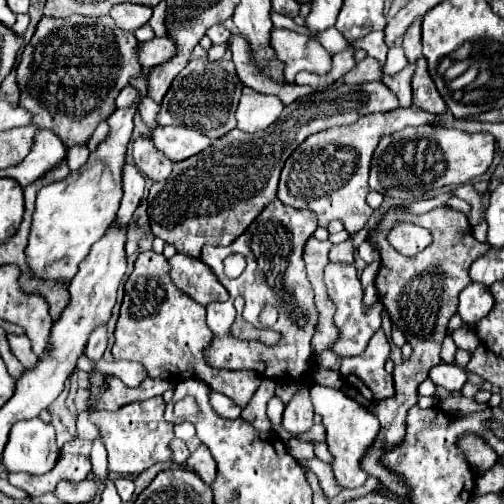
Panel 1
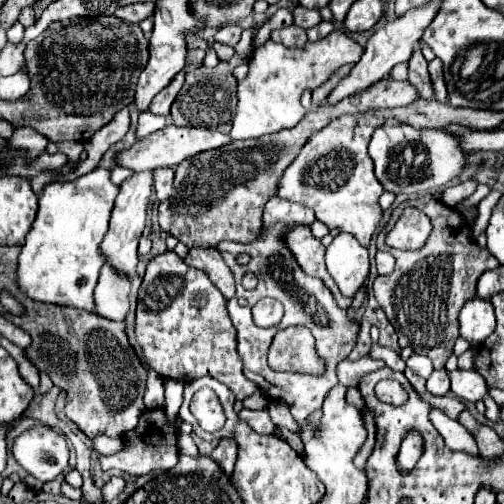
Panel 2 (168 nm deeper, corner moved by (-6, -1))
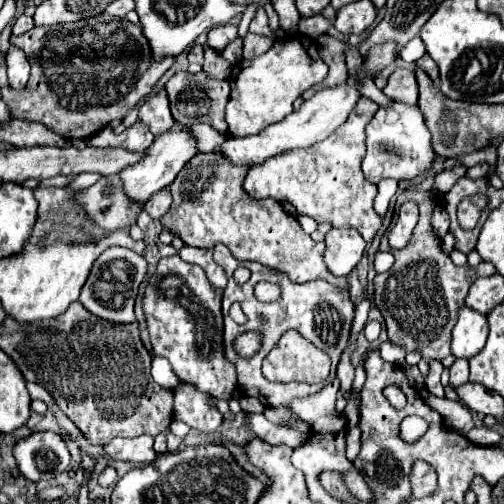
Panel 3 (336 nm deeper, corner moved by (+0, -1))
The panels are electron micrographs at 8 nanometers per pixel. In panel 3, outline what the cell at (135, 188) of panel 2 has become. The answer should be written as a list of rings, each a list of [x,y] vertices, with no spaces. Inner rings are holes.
[[[182,129],[182,131],[166,131],[162,135],[156,135],[156,139],[152,141],[152,147],[148,147],[148,151],[144,153],[144,159],[140,159],[136,165],[126,167],[120,177],[124,181],[124,189],[126,193],[136,199],[136,201],[146,201],[152,197],[154,191],[164,189],[166,185],[170,185],[176,175],[180,173],[180,169],[194,157],[198,155],[198,145],[196,139],[190,131]]]

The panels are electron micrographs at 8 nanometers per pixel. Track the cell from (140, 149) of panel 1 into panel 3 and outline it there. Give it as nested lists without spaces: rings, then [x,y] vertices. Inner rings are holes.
[[[158,191],[158,193],[154,193],[150,199],[148,199],[148,203],[146,203],[146,213],[154,219],[154,221],[158,221],[166,211],[168,211],[168,207],[170,207],[170,203],[172,203],[172,197],[170,197],[170,191]]]

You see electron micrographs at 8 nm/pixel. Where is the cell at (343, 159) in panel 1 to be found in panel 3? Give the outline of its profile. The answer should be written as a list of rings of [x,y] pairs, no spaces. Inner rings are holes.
[[[360,97],[360,103],[356,103],[346,123],[340,125],[328,139],[316,143],[314,147],[288,151],[276,159],[268,159],[268,163],[260,167],[252,167],[244,179],[246,193],[254,199],[286,199],[296,207],[296,211],[316,221],[326,221],[332,227],[354,227],[360,231],[364,241],[372,241],[382,225],[382,219],[372,209],[378,189],[364,177],[360,163],[366,151],[364,127],[376,111],[378,105],[374,101]]]

